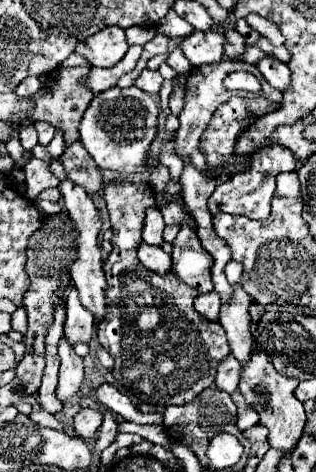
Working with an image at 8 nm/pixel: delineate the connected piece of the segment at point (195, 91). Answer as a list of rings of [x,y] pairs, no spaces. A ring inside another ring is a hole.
[[[226,60],[226,62],[218,62],[216,66],[204,64],[204,66],[192,68],[190,82],[188,82],[188,94],[186,94],[186,104],[184,104],[184,110],[182,110],[180,116],[178,116],[178,118],[180,118],[180,128],[178,128],[178,132],[176,132],[174,144],[176,144],[176,154],[178,154],[184,162],[188,162],[190,166],[194,166],[194,168],[200,170],[200,172],[206,170],[206,156],[200,152],[202,134],[204,134],[204,130],[208,128],[208,122],[210,122],[212,114],[216,112],[216,108],[218,108],[220,104],[228,102],[228,100],[234,96],[234,92],[230,92],[230,90],[224,88],[222,80],[226,78],[226,74],[236,72],[236,70],[248,70],[248,72],[252,72],[252,74],[260,80],[260,84],[262,84],[262,96],[268,98],[268,100],[272,100],[272,102],[276,102],[276,104],[282,102],[282,94],[280,94],[278,90],[272,90],[272,86],[262,78],[262,74],[260,74],[260,72],[256,70],[256,66],[252,66],[252,64]]]

